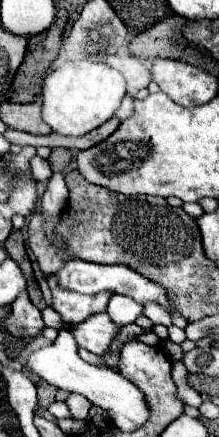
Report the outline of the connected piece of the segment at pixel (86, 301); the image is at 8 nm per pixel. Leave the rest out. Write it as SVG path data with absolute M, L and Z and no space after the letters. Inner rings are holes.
M48 277L48 285L52 289L52 309L62 315L62 321L68 325L78 325L84 319L88 319L94 313L104 313L106 305L110 301L110 293L98 293L98 295L82 295L74 291L60 289L56 285L56 277Z

